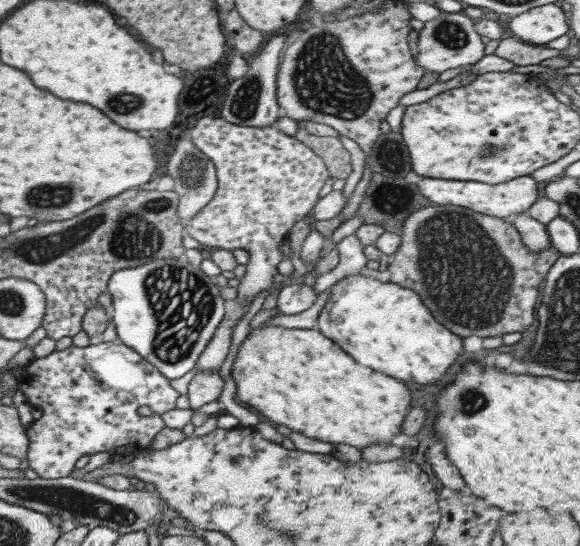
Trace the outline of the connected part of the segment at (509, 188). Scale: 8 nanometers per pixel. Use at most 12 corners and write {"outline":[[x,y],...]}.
{"outline":[[530,175],[498,184],[420,177],[418,190],[498,218],[527,213],[538,198]]}

